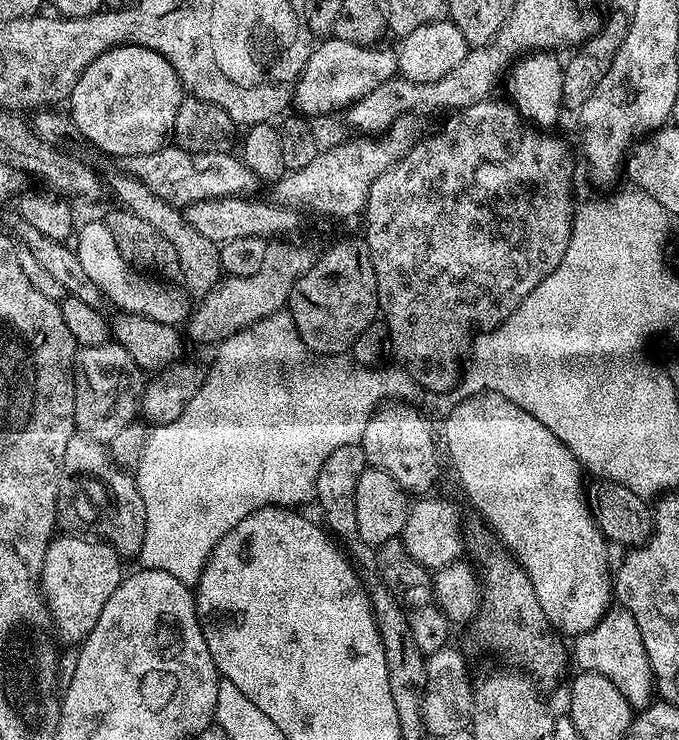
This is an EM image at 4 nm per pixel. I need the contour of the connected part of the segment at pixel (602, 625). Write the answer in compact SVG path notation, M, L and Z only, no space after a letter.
M619 606L609 607L595 626L586 630L581 636L575 637L574 644L576 644L576 660L580 663L579 667L583 671L597 672L610 678L610 682L614 682L614 686L618 686L618 690L622 690L622 694L628 699L628 704L633 710L647 708L649 704L653 703L652 671L650 662L646 658L646 648L642 646L642 634L638 630L638 622L634 622L634 614L630 614L625 608Z

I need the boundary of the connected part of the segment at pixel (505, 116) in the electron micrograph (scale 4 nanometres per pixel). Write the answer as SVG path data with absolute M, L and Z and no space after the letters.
M496 98L480 100L477 104L472 104L468 108L461 108L453 111L447 117L448 121L441 126L437 132L432 132L428 137L417 139L412 149L398 161L394 166L390 166L390 170L386 170L386 174L382 174L370 186L370 194L368 201L362 213L362 221L364 220L364 236L363 243L368 245L368 253L370 258L376 264L376 285L378 286L378 298L381 305L396 304L396 328L394 324L394 356L398 359L399 367L407 372L413 385L417 389L425 388L428 392L448 392L451 388L457 387L458 381L462 376L462 361L465 359L466 353L473 347L477 336L482 332L493 332L499 324L503 324L506 318L510 318L510 314L514 314L514 310L518 310L518 306L522 302L522 298L526 298L526 294L530 294L530 290L534 290L534 286L538 286L542 282L542 278L546 278L550 274L554 274L554 270L558 270L558 266L562 262L562 258L566 254L566 246L570 246L570 238L572 237L572 218L574 215L574 203L572 204L572 156L568 153L568 148L560 140L555 140L552 136L547 136L547 131L537 130L533 125L527 123L523 116L516 111L509 103L503 102L499 104Z

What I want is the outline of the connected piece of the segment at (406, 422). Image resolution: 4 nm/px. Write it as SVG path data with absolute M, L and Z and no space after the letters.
M396 402L391 406L384 406L372 417L372 421L366 426L366 434L362 441L362 447L371 467L378 470L386 470L398 486L402 486L409 494L428 494L436 484L436 479L440 476L440 456L442 460L442 448L438 443L438 432L432 429L432 424L416 408L408 408L407 403Z

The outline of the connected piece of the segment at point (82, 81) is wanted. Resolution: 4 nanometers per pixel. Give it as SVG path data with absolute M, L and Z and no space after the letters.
M122 44L103 52L86 66L70 97L70 115L89 145L105 156L150 154L165 147L175 126L179 104L185 97L174 66L162 54Z

